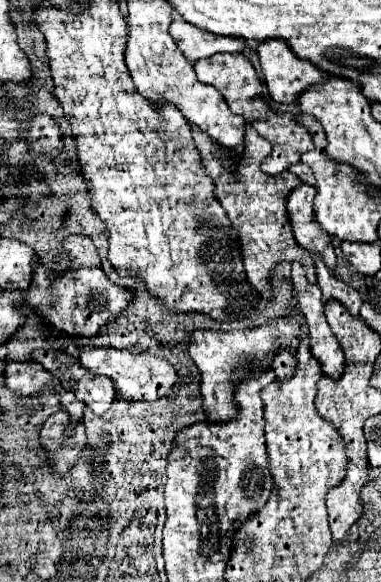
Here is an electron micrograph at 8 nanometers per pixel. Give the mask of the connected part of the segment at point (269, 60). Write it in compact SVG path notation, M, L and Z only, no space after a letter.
M278 38L260 42L258 58L268 92L276 102L288 104L308 86L324 82L322 70L318 70L312 62L294 58L294 54L290 54L290 46L286 46L286 42L278 42Z

